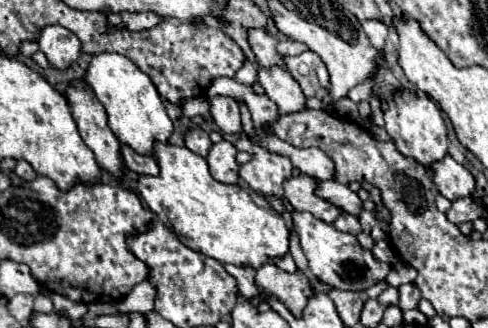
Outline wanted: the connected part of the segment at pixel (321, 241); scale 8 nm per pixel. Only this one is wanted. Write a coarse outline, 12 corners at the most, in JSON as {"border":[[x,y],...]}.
{"border":[[309,212],[293,228],[309,270],[339,290],[363,292],[383,280],[353,234]]}

